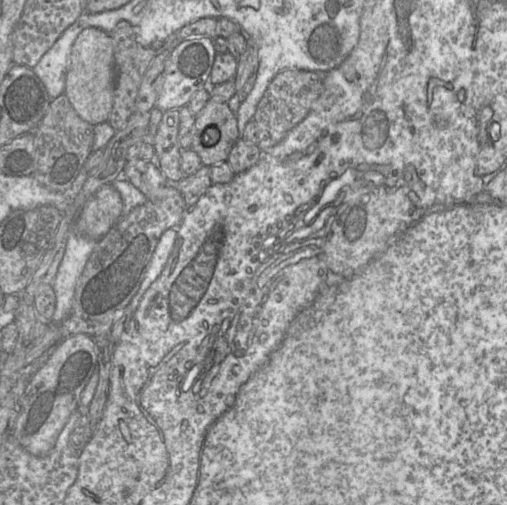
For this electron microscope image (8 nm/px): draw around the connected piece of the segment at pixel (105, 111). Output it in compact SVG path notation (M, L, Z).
M95 27L84 29L72 45L65 80L66 95L77 114L91 125L107 122L115 88L113 44L109 34Z

